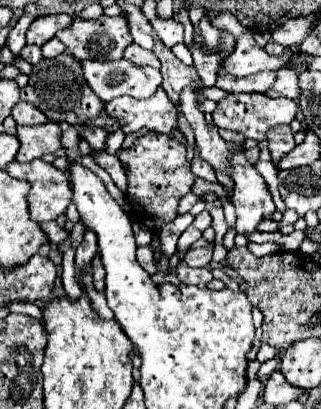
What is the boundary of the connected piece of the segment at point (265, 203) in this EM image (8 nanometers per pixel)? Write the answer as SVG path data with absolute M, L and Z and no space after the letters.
M243 152L235 154L233 166L231 178L235 182L235 192L231 202L237 208L235 230L237 234L251 234L257 232L259 224L271 218L277 208L265 178L247 162L247 158L243 158Z

